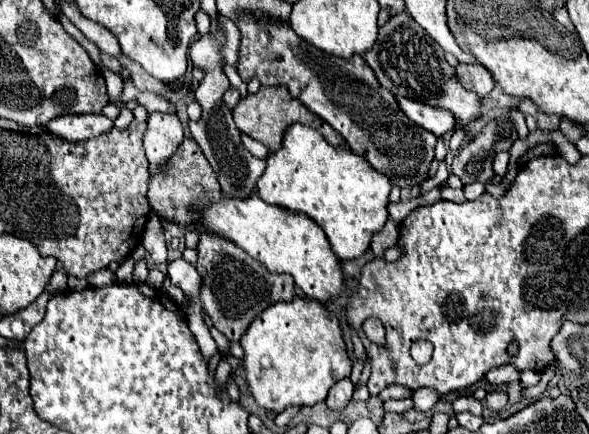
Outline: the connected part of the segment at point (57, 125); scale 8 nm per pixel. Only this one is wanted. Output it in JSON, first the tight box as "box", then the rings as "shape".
{"box":[45,114,113,140],"shape":[[[67,114],[53,118],[45,128],[65,140],[87,140],[109,132],[113,122],[103,114]]]}

